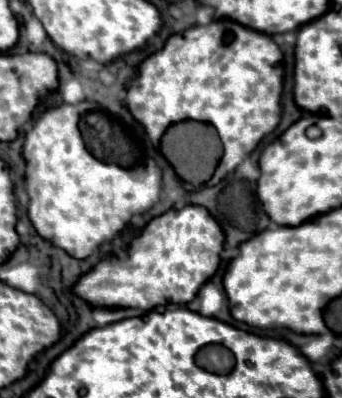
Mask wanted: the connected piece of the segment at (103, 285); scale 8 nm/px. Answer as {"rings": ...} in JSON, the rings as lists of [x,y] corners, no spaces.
{"rings":[[[185,206],[153,218],[129,246],[129,258],[107,258],[79,278],[73,292],[91,306],[153,310],[169,304],[189,304],[199,288],[217,272],[223,250],[223,228],[203,210]]]}

